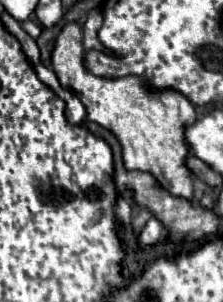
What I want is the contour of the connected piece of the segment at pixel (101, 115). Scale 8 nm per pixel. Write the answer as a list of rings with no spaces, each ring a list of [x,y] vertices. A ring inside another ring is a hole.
[[[66,24],[54,46],[54,72],[62,88],[72,90],[80,98],[90,122],[100,124],[118,138],[126,170],[146,170],[154,176],[158,186],[172,196],[194,200],[194,172],[186,166],[186,160],[192,154],[186,140],[186,128],[196,120],[194,106],[176,90],[148,90],[138,76],[124,76],[118,80],[96,78],[82,66],[82,54],[80,24]]]

